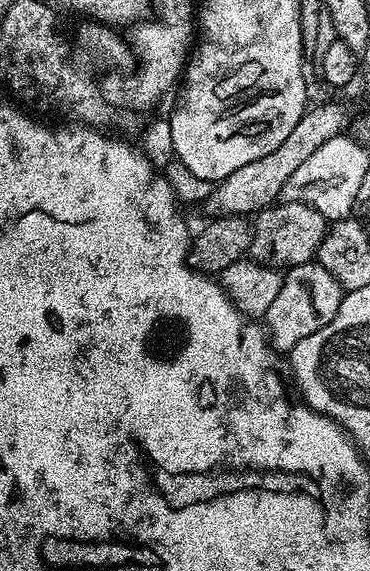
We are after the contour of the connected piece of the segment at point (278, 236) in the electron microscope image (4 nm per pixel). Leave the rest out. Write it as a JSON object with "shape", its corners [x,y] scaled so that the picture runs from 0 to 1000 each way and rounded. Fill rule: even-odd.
{"shape":[[[757,352],[686,377],[678,398],[676,450],[711,466],[784,469],[843,457],[862,443],[862,429],[884,412],[889,389],[835,357]]]}

